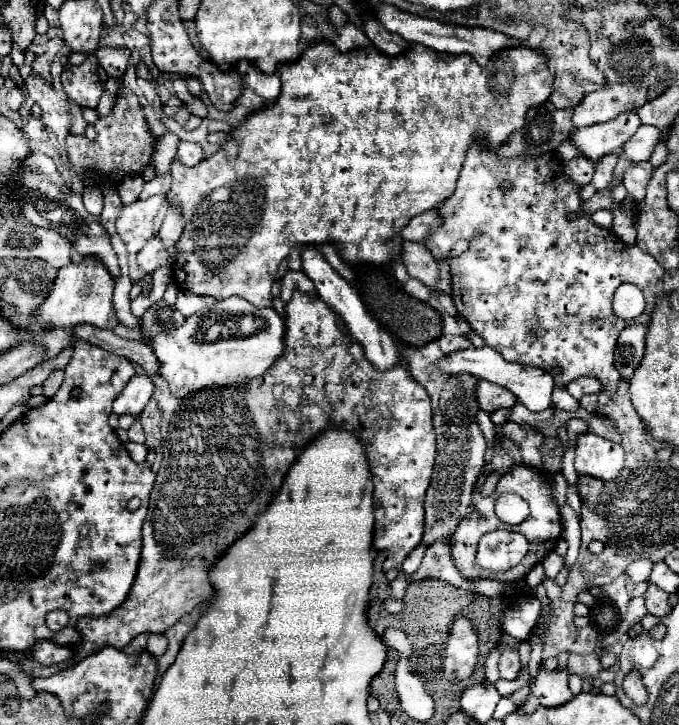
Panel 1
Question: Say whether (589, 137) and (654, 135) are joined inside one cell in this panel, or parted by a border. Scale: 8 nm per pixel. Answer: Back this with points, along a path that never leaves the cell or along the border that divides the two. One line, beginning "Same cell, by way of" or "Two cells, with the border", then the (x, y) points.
Two cells, with the border (622, 151), (624, 144), (626, 144), (626, 142), (630, 140), (630, 138), (636, 133), (636, 130), (638, 130), (638, 128), (642, 124)

